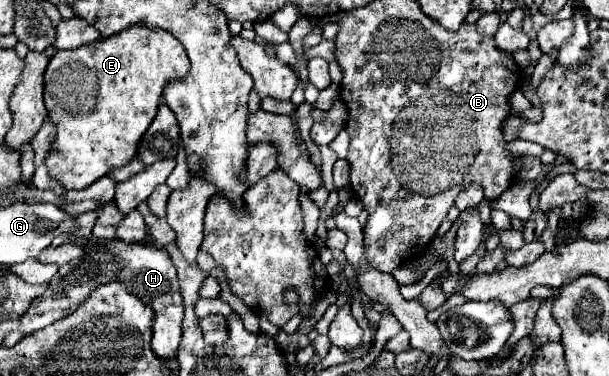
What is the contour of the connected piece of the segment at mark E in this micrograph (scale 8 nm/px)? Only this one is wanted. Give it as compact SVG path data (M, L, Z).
M143 25L129 27L119 35L75 51L57 51L45 71L45 107L57 127L55 151L45 161L49 175L61 181L65 189L85 189L109 171L133 161L143 133L157 115L165 85L185 77L185 73L189 73L189 57L183 45L171 33L153 31Z

